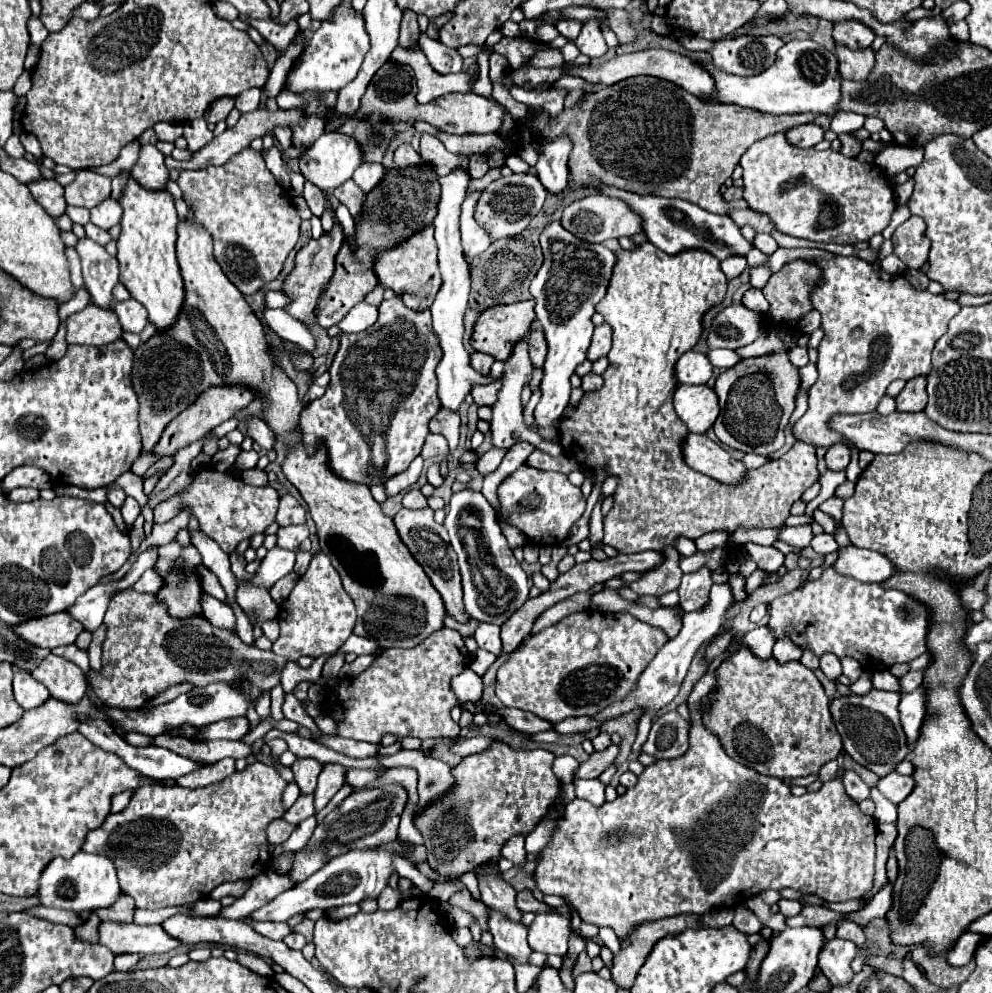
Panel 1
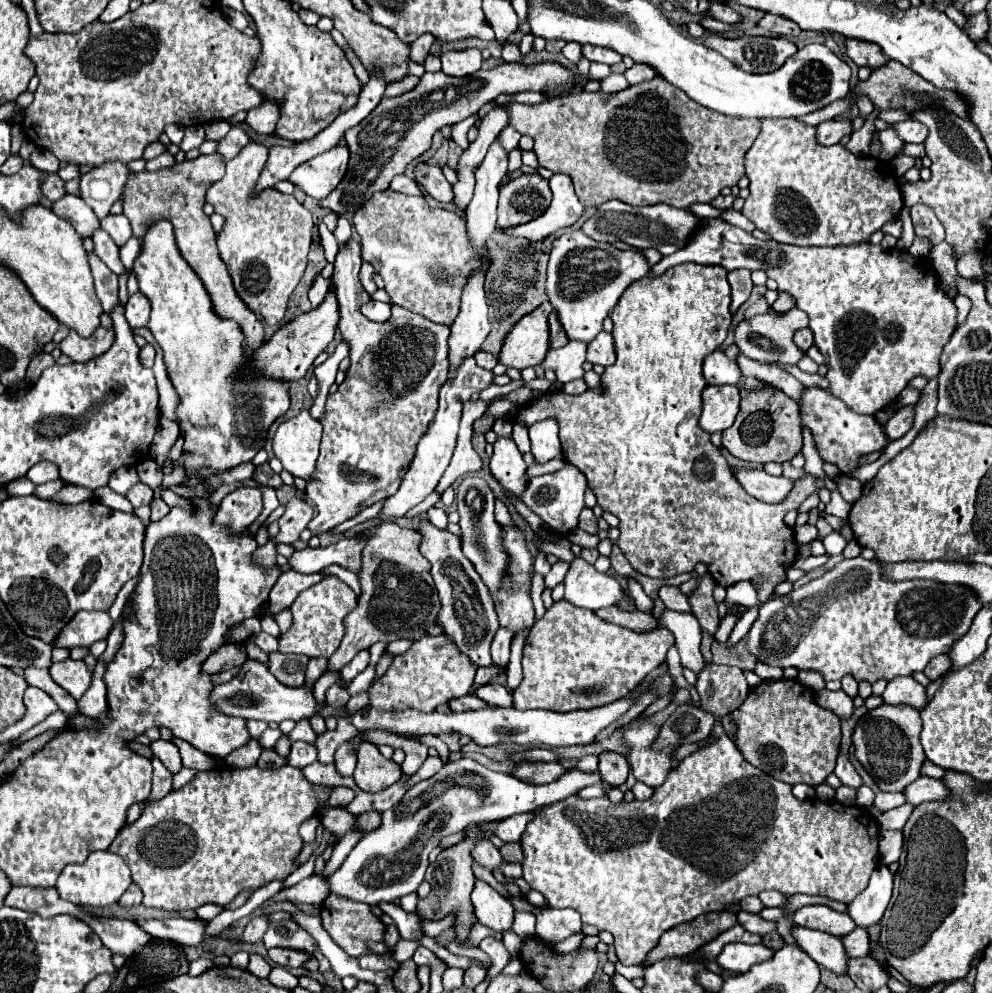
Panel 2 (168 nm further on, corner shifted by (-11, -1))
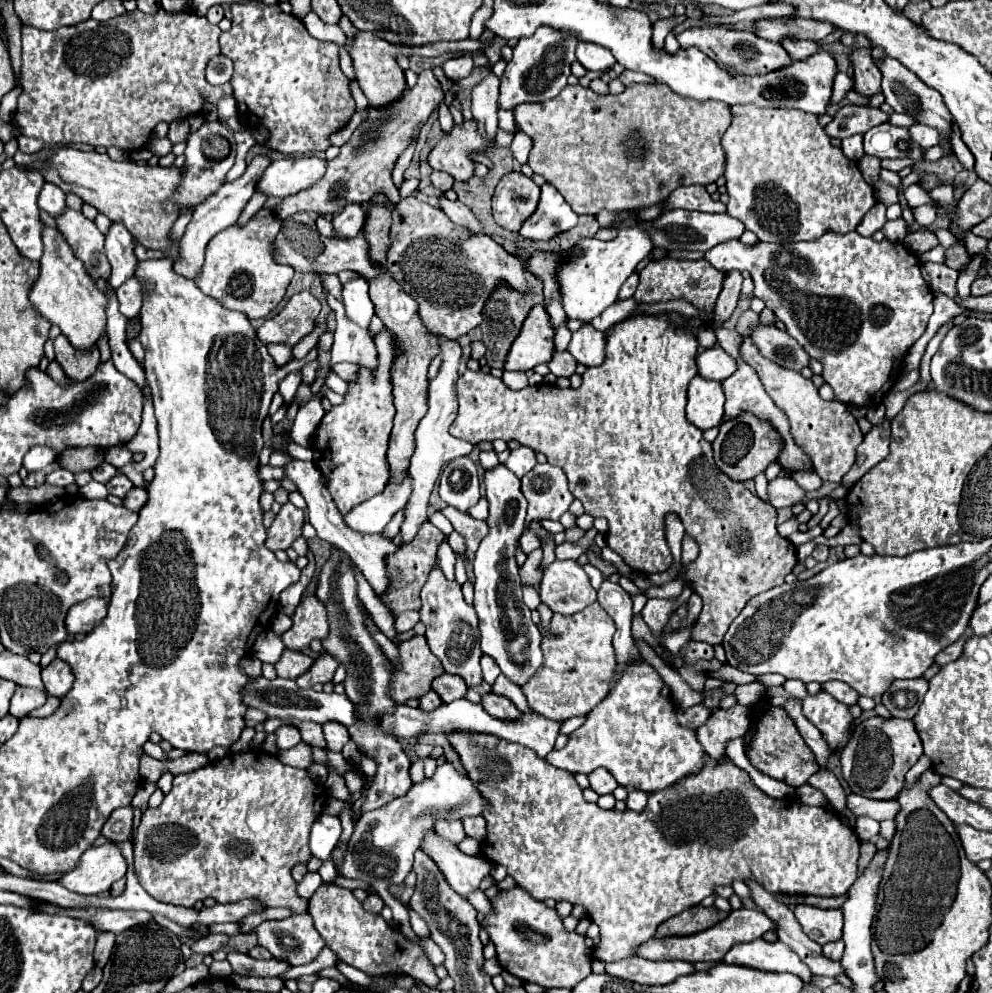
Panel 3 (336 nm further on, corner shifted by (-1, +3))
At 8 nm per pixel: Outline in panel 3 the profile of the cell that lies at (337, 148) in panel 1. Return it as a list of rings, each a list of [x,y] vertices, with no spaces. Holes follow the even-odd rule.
[[[296,156],[274,160],[256,184],[256,190],[268,196],[292,196],[314,186],[326,172],[326,160],[316,156]]]

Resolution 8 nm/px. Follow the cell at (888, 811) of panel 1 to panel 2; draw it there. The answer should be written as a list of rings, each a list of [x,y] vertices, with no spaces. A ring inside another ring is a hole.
[[[862,786],[856,791],[856,805],[868,809],[873,804],[875,793],[867,786]]]

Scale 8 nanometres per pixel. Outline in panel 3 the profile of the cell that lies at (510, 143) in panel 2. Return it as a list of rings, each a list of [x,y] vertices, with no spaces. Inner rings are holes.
[[[500,110],[500,112],[498,112],[498,120],[500,120],[500,130],[510,132],[510,134],[514,134],[514,132],[516,132],[514,116],[512,116],[512,112],[510,112],[510,110]]]

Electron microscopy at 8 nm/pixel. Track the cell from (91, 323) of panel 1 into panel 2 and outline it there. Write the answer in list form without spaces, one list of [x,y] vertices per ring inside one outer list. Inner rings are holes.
[[[100,326],[90,338],[82,338],[70,330],[68,336],[58,346],[62,354],[72,358],[72,362],[90,362],[108,352],[112,342],[114,342],[114,330],[106,330]]]

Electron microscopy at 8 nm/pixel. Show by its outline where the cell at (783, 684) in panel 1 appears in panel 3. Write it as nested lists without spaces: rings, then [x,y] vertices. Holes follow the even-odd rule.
[[[766,694],[760,698],[760,708],[750,714],[750,720],[754,724],[754,732],[746,746],[746,756],[756,770],[768,774],[770,778],[782,780],[794,788],[806,784],[808,778],[820,770],[810,746],[804,742],[794,720],[786,714],[784,708],[772,706]]]

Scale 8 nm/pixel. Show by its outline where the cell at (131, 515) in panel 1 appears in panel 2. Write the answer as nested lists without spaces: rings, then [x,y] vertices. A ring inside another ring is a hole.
[[[136,484],[136,486],[132,486],[132,488],[128,490],[128,494],[126,494],[126,498],[130,500],[130,504],[132,504],[134,508],[138,508],[138,506],[142,506],[142,504],[148,504],[148,502],[152,500],[152,496],[154,496],[154,492],[152,492],[152,488],[146,486],[146,484]]]

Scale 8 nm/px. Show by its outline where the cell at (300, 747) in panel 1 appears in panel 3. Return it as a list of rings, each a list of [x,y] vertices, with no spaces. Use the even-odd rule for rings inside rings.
[[[280,726],[276,730],[276,736],[278,736],[278,750],[288,750],[302,740],[296,726]]]

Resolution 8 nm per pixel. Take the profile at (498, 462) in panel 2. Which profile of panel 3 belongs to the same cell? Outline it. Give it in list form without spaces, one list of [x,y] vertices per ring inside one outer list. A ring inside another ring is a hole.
[[[504,464],[484,472],[486,498],[490,502],[490,516],[486,520],[490,532],[480,542],[474,562],[474,608],[480,618],[480,644],[482,652],[492,656],[502,672],[518,686],[536,672],[542,664],[540,630],[530,618],[530,608],[522,600],[522,580],[516,562],[518,540],[526,530],[526,498],[520,492],[520,478],[514,476]]]

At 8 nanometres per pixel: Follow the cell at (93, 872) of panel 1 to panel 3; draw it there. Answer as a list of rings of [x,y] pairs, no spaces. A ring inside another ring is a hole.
[[[104,844],[104,846],[92,846],[88,848],[82,858],[80,858],[80,864],[72,870],[72,872],[64,872],[60,874],[58,884],[62,884],[64,888],[68,888],[70,892],[78,892],[78,894],[108,894],[110,886],[118,880],[118,878],[124,878],[128,870],[128,864],[124,860],[124,856],[120,854],[118,846],[114,844]]]

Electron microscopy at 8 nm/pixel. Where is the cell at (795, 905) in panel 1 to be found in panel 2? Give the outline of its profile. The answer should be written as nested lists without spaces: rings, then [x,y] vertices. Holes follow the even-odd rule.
[[[802,906],[796,910],[794,914],[794,924],[812,928],[812,930],[820,930],[820,932],[828,932],[832,936],[846,936],[848,932],[852,932],[856,928],[856,922],[842,912],[836,912],[828,906]]]

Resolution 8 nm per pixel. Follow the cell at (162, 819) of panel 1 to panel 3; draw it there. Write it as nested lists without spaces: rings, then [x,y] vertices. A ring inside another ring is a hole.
[[[250,750],[244,754],[228,754],[194,772],[178,774],[162,804],[144,810],[140,826],[132,836],[134,874],[152,898],[176,906],[194,906],[204,898],[214,898],[220,904],[260,898],[266,906],[282,906],[292,914],[308,912],[308,900],[298,896],[298,884],[290,870],[294,864],[308,864],[312,858],[308,836],[326,800],[326,788],[322,786],[320,790],[320,786],[308,778],[306,770],[290,768],[268,752]]]

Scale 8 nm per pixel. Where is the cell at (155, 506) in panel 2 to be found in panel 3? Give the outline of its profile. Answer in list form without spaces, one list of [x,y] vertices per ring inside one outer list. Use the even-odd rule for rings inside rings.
[[[132,488],[124,498],[124,506],[132,512],[140,512],[140,508],[142,508],[142,504],[146,504],[146,500],[148,500],[148,496],[146,496],[144,488]]]

